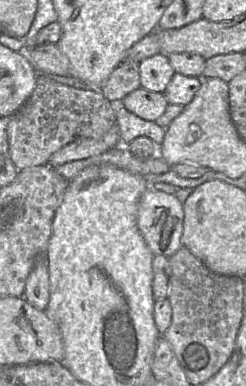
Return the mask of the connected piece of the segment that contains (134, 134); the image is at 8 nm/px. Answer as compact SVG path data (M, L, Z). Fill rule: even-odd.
M116 104L116 117L123 146L140 136L150 138L157 147L163 142L166 128L158 126L155 121L141 119L121 104Z

